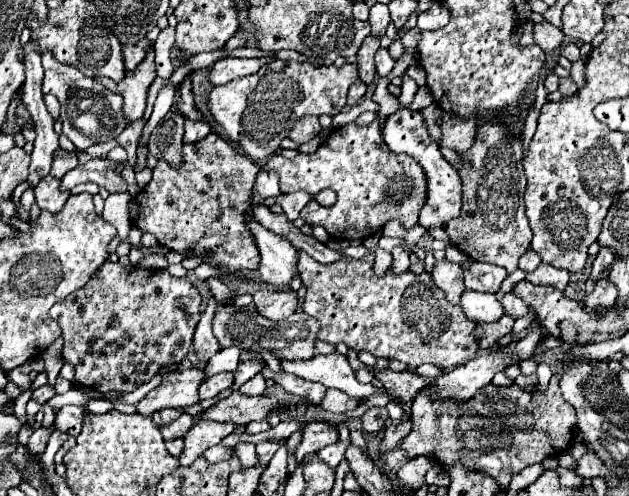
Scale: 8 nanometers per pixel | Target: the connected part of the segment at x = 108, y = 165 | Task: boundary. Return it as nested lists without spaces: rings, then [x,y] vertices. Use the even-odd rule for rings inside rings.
[[[92,158],[86,164],[76,166],[74,170],[66,172],[62,178],[62,190],[72,190],[76,184],[82,182],[96,182],[98,186],[106,188],[110,194],[126,192],[128,184],[124,178],[116,172],[118,164],[114,160],[102,160],[102,158]]]

